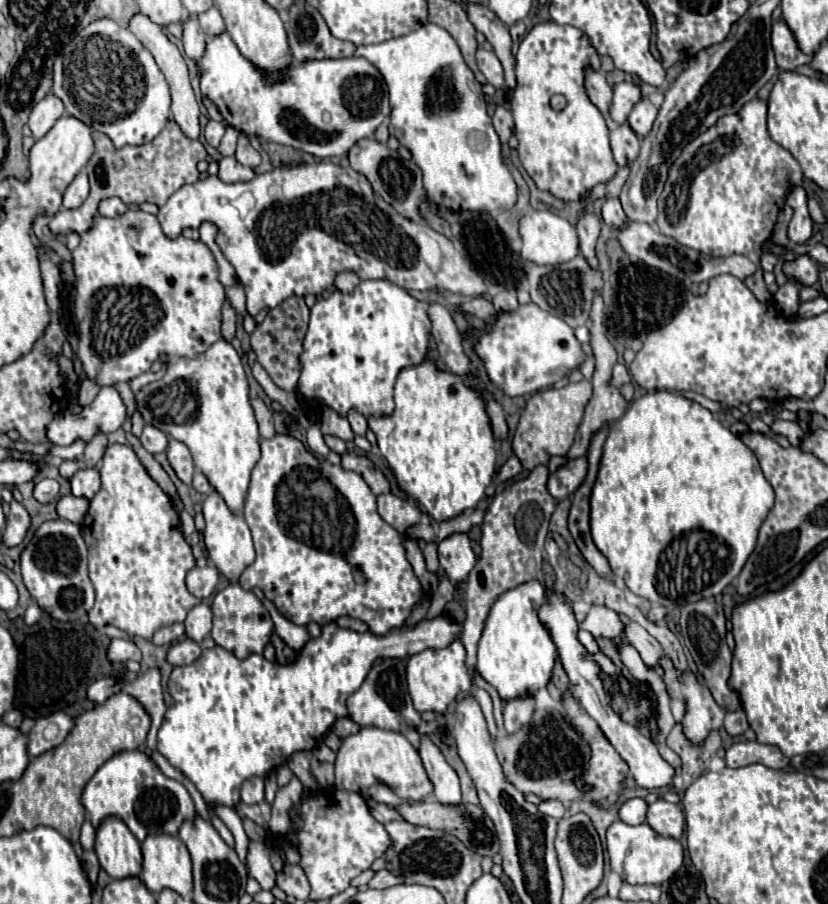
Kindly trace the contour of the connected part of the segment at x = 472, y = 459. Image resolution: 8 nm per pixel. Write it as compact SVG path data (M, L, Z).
M426 355L420 365L404 367L398 373L394 385L394 403L396 407L392 415L370 417L368 427L376 433L380 453L390 463L398 485L436 521L456 517L464 509L474 509L484 497L484 489L490 485L496 473L498 457L494 449L496 439L492 433L490 417L486 413L482 391L476 387L468 387L460 375L438 369L438 365L434 365L434 359Z

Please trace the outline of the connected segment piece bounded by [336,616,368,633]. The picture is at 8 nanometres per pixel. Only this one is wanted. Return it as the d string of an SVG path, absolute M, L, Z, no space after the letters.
M344 616L338 618L336 621L341 628L348 628L360 633L368 631L368 626L360 620Z

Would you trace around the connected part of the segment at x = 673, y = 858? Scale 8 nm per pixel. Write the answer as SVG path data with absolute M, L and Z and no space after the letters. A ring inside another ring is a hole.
M622 821L612 823L606 831L606 847L612 871L618 873L626 883L662 885L662 881L668 881L680 869L684 857L682 845L676 839L660 837L648 823L642 823L638 827L626 825Z

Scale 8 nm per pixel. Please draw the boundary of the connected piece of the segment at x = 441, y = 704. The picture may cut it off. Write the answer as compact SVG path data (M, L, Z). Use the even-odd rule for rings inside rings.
M456 637L448 647L444 649L424 649L416 655L412 655L406 663L406 681L408 681L408 691L414 701L414 707L422 711L436 711L436 713L446 713L450 703L456 701L460 693L468 693L472 687L472 679L466 667L466 651Z

